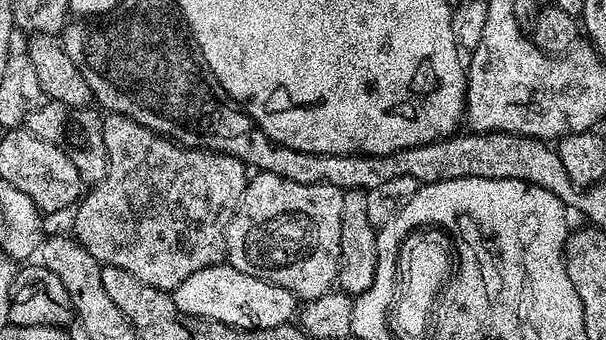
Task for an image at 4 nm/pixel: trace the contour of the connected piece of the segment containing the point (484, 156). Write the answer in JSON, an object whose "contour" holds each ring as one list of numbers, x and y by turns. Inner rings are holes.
{"contour":[[470,132,462,135,455,134,451,138,390,154,340,154,340,182,344,182,344,191,367,192,402,176,416,178,421,185,462,178,520,179,546,188,558,196,567,209,579,215,584,211,584,198,588,198,588,191,573,185,557,151,543,139,510,133]]}

